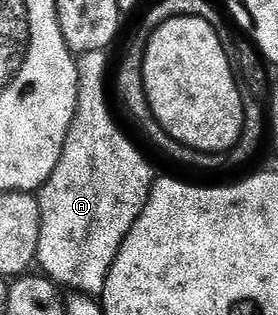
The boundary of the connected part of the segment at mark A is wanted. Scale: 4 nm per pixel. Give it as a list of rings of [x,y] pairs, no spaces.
[[[85,52],[79,57],[79,88],[72,124],[64,139],[63,148],[49,178],[38,189],[40,202],[40,237],[35,263],[39,271],[53,284],[76,294],[99,297],[106,286],[108,270],[126,234],[140,217],[140,211],[152,191],[154,175],[144,156],[116,129],[108,104],[104,101],[104,75],[108,72],[108,60],[104,52]]]

